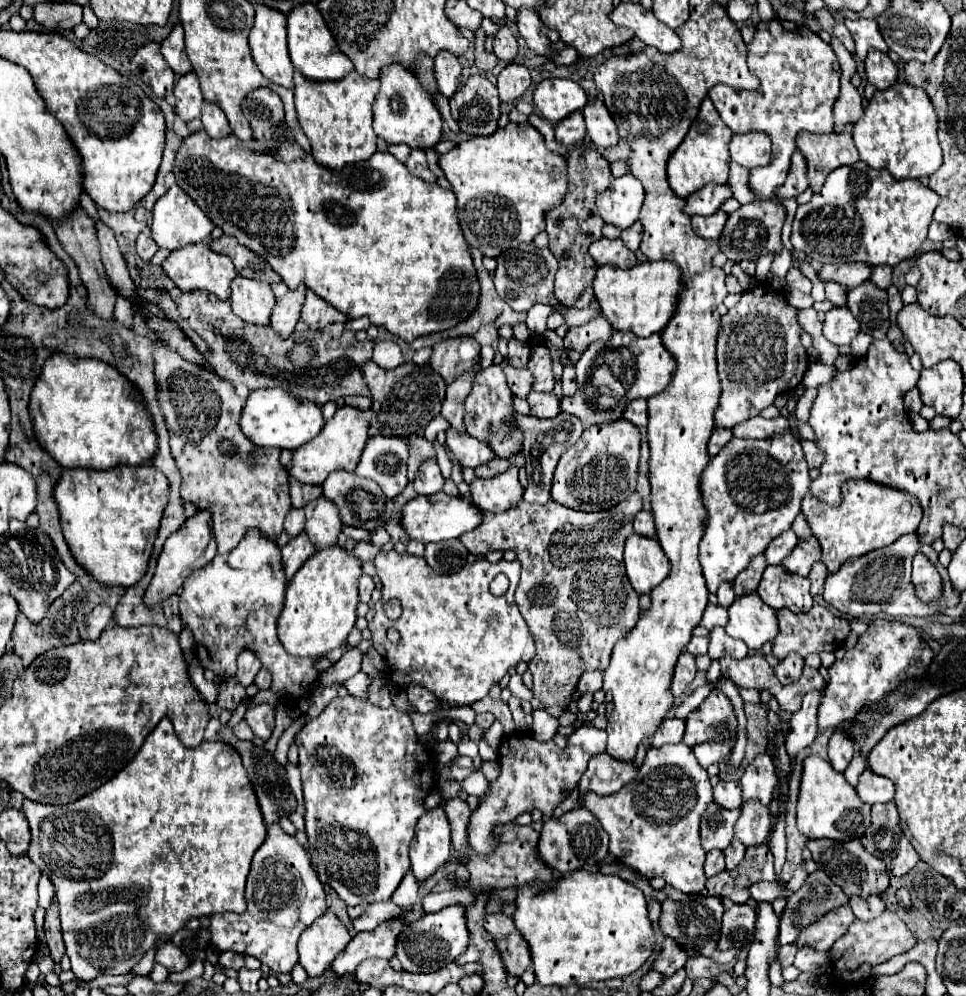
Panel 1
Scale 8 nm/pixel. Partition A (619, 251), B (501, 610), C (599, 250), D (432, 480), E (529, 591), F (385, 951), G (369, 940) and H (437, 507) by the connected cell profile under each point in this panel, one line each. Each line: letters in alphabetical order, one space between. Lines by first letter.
A C
B
D
E
F G
H

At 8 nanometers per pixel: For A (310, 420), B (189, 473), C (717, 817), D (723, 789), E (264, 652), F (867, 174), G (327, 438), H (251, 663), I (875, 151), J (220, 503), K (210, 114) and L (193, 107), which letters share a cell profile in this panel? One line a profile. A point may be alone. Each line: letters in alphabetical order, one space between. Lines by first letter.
A
B J
C
D
E
F
G
H
I
K
L

